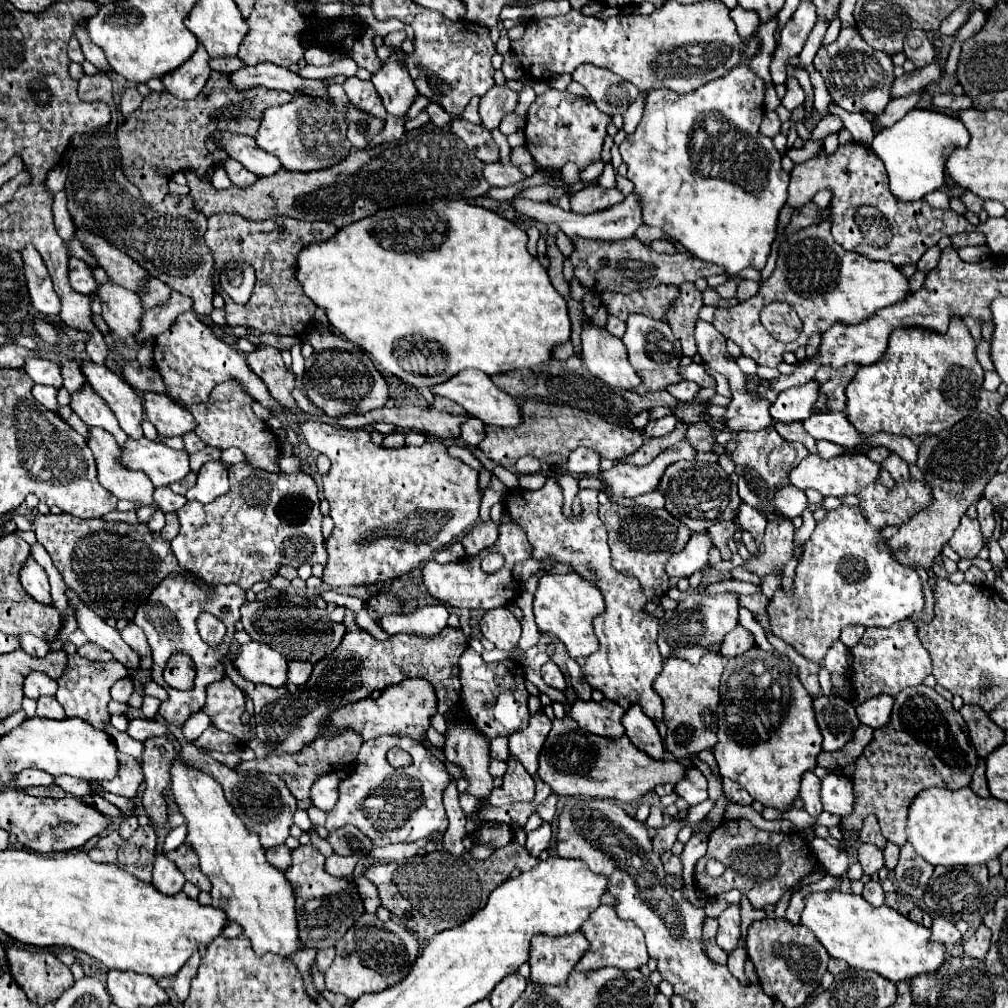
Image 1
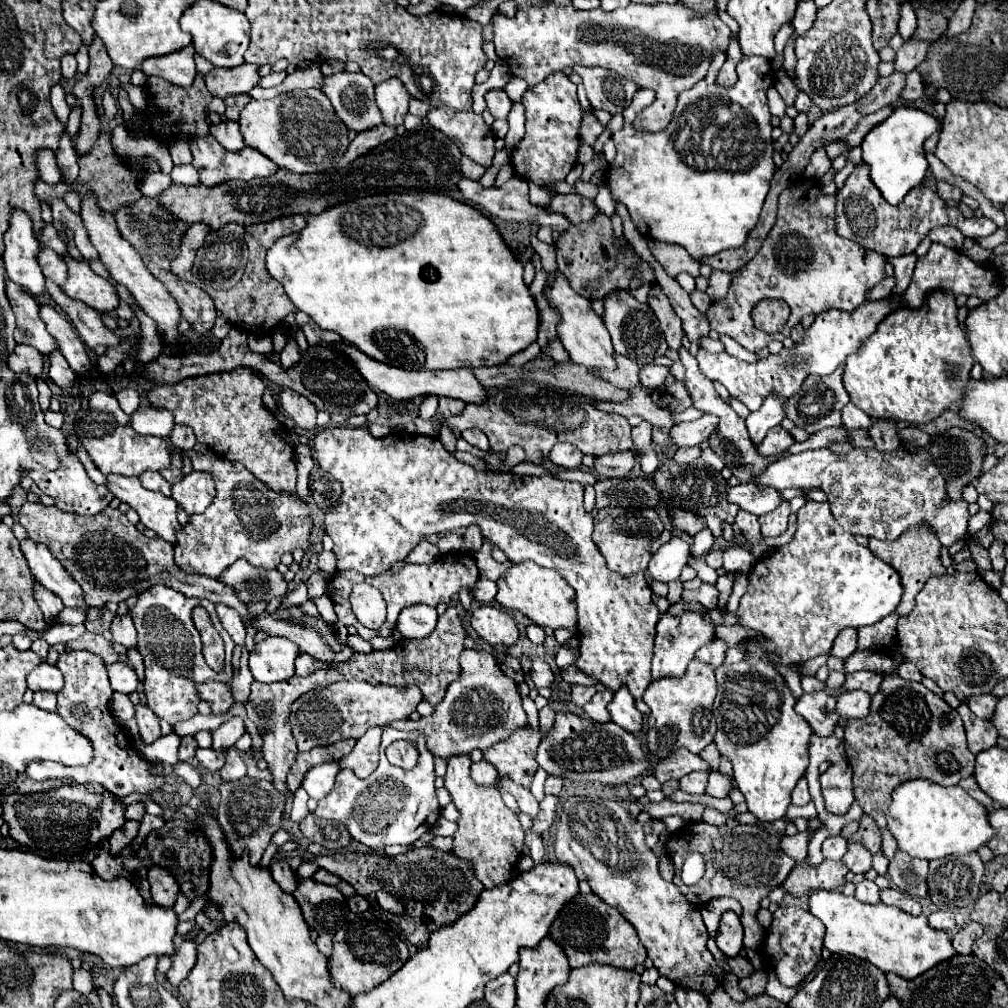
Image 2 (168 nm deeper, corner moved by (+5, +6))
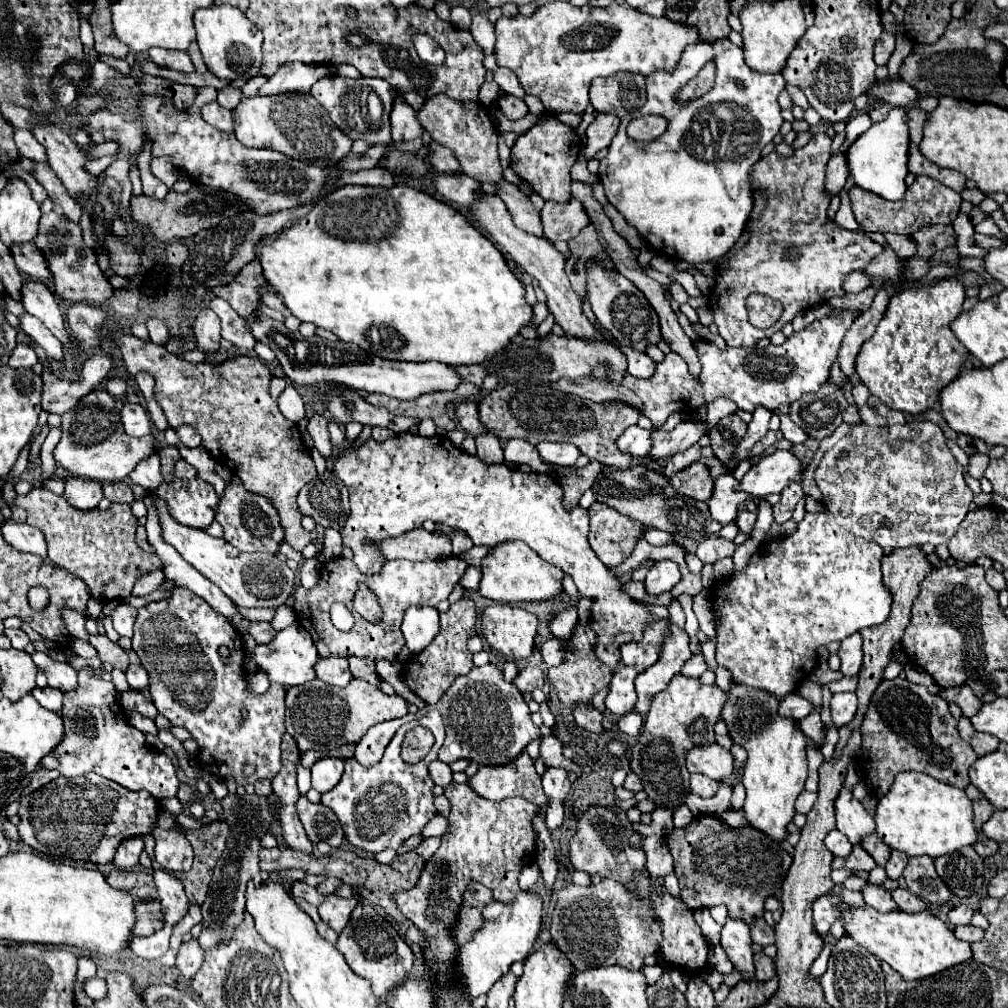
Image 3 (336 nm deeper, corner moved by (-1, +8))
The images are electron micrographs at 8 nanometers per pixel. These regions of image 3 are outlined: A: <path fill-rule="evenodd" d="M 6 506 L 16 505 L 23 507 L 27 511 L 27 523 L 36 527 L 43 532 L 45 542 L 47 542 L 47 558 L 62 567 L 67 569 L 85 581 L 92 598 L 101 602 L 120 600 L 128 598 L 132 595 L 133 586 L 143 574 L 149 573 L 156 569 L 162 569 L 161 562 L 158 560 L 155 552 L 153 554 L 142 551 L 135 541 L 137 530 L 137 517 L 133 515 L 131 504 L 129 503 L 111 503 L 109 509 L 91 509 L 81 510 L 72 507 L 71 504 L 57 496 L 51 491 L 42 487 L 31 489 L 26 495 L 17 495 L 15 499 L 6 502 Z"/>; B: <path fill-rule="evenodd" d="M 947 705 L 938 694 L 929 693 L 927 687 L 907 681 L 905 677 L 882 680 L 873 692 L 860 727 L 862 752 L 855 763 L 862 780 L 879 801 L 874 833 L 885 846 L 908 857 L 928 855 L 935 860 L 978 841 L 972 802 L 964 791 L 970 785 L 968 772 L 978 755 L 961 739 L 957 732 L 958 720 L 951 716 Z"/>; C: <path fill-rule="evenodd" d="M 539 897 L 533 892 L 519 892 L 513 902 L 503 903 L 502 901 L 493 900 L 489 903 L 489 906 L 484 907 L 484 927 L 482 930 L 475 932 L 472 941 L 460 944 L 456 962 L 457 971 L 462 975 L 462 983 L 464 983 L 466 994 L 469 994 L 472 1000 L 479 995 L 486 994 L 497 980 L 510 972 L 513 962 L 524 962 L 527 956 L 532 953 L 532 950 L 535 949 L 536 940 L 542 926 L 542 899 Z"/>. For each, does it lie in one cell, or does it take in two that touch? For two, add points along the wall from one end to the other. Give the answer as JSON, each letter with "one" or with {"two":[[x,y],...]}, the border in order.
{"A":"one","B":{"two":[[963,789],[925,772],[906,770],[901,771],[878,798]]},"C":"one"}

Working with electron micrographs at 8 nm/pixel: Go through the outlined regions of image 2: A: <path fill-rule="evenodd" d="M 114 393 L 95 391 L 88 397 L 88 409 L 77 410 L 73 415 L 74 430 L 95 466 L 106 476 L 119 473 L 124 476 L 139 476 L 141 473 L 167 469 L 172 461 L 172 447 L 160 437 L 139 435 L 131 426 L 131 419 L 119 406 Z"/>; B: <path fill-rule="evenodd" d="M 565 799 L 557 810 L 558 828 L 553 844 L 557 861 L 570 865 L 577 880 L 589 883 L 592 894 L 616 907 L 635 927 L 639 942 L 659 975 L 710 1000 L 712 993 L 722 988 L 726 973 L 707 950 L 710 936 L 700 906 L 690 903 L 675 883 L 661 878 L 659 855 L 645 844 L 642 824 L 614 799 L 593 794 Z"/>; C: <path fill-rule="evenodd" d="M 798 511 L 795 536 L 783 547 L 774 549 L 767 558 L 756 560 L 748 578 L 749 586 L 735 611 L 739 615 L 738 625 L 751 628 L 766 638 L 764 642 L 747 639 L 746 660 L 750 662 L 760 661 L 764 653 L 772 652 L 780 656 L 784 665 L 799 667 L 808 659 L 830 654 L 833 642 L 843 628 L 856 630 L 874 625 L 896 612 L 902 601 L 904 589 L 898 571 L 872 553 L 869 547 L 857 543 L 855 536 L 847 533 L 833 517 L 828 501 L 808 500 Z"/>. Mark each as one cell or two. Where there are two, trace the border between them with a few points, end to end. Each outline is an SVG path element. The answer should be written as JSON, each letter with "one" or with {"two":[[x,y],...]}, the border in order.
{"A":"one","B":"one","C":"one"}

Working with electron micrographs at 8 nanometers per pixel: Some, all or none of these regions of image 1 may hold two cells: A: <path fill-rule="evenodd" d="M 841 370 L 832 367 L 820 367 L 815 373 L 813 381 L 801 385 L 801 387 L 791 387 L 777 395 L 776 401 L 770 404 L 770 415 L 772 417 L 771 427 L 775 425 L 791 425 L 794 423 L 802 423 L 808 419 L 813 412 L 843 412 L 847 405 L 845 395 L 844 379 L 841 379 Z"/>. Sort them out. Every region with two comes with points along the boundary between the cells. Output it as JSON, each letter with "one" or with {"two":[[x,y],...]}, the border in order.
{"A":{"two":[[813,381],[818,384],[818,394],[813,402],[812,412]]}}

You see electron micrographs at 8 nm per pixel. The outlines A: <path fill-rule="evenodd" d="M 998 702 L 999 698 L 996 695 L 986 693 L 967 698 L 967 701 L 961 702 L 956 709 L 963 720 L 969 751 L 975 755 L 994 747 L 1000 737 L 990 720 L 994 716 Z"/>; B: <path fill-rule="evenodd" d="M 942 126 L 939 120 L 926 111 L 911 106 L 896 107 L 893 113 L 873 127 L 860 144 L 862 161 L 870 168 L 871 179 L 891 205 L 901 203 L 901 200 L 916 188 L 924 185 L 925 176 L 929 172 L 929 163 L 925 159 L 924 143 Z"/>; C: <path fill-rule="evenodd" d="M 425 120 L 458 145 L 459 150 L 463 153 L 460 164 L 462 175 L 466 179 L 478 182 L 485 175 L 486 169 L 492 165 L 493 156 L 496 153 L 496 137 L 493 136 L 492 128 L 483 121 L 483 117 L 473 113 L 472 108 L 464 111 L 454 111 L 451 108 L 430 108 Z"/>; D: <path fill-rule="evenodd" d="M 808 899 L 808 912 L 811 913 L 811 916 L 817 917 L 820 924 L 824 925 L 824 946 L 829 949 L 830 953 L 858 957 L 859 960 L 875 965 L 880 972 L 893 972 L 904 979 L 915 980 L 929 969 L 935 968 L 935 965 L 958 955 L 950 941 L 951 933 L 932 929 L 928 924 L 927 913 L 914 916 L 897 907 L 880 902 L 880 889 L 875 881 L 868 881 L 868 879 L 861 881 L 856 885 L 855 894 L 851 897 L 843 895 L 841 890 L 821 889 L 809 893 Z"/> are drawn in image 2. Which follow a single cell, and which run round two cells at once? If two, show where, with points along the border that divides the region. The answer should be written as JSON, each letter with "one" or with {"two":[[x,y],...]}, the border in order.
{"A":{"two":[[966,702],[966,705],[977,716],[989,720]]},"B":"one","C":{"two":[[463,156],[469,156],[486,168]]},"D":{"two":[[853,896],[862,902],[880,902]]}}

